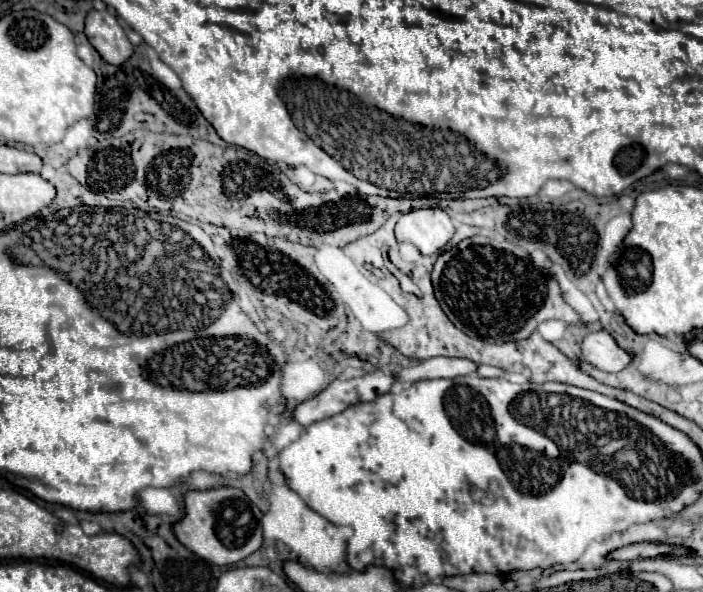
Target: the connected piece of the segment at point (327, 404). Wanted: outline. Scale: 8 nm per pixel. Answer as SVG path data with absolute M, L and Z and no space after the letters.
M374 371L350 381L334 379L324 391L298 403L292 411L292 419L300 425L310 425L328 419L336 413L342 413L350 405L362 401L374 401L378 395L388 393L392 383L394 375L386 375L382 371Z

